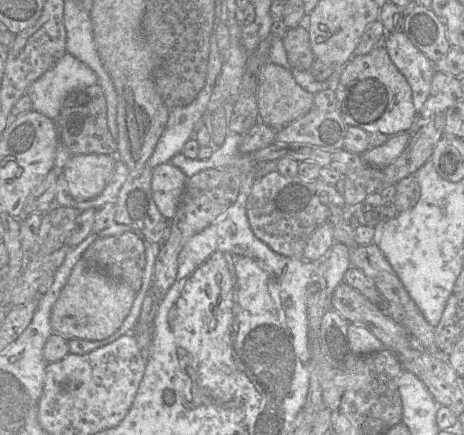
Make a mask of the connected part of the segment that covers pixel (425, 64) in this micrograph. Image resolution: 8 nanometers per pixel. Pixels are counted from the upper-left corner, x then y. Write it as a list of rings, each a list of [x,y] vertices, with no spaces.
[[[404,32],[387,34],[382,44],[394,65],[408,81],[412,91],[412,102],[418,115],[430,94],[431,81],[435,73],[434,63]]]

